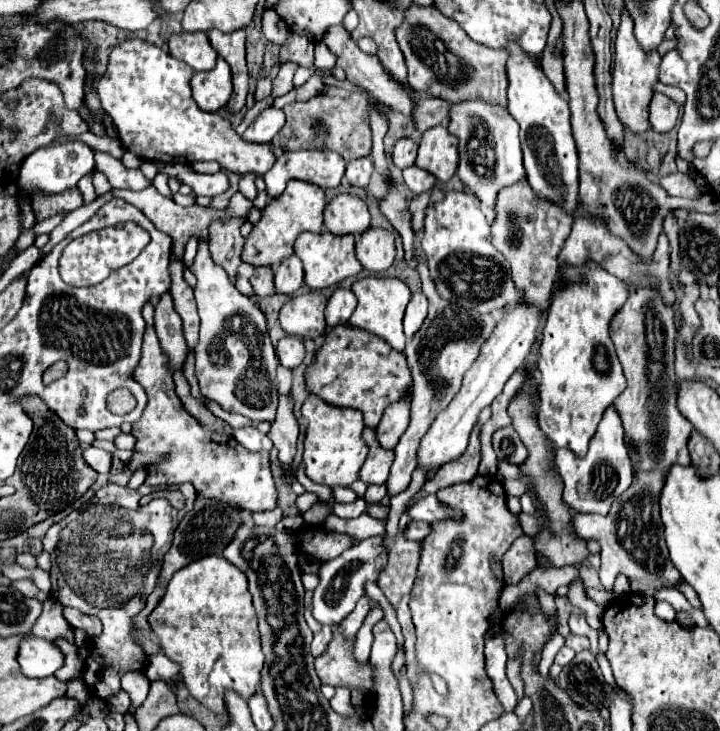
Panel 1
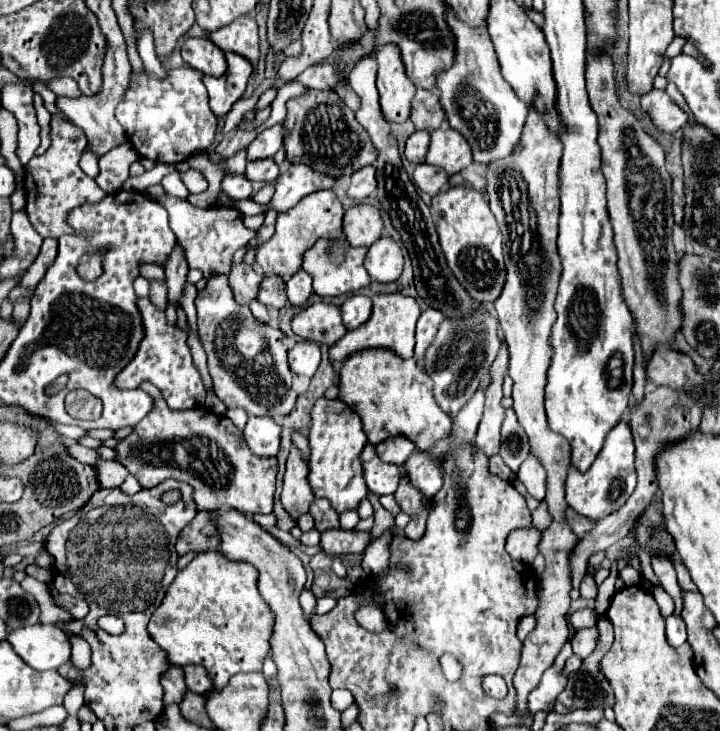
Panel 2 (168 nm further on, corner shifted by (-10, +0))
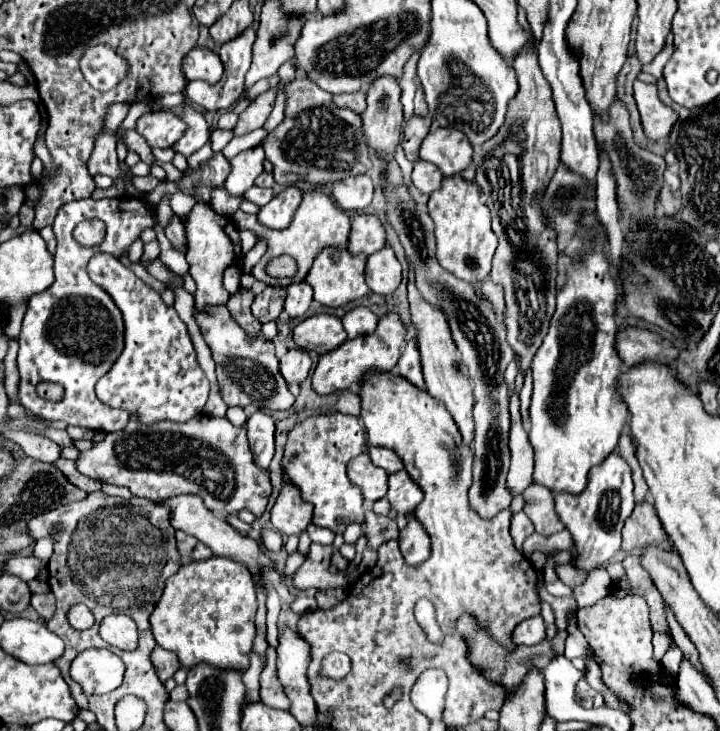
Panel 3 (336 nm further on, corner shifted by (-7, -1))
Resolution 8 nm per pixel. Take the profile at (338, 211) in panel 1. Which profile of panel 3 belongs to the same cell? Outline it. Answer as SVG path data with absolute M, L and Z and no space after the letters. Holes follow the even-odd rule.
M357 214L351 220L347 250L351 254L373 254L385 246L385 228L375 214Z

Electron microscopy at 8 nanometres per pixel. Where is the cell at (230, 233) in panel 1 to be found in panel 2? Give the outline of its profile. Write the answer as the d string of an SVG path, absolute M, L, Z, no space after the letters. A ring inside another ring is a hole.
M246 263L234 265L230 271L230 289L234 293L236 303L250 305L250 301L256 299L256 295L258 295L258 287L260 287L262 279L264 279L264 275L258 269L254 271L254 267L250 267Z

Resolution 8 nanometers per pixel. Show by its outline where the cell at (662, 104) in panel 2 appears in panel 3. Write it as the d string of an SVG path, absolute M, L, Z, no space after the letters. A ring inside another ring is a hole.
M635 80L633 90L645 136L649 140L667 138L675 124L675 110L671 110L659 100L657 84L645 84L641 80Z

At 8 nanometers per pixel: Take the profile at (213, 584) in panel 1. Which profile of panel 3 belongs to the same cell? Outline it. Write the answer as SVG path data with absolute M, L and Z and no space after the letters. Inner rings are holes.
M209 558L189 562L165 584L163 596L151 614L151 632L163 650L177 654L181 666L209 664L221 670L245 670L255 638L257 594L253 576L243 562Z

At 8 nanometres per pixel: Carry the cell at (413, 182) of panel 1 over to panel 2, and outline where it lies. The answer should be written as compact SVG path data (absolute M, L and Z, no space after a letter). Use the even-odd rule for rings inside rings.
M420 163L416 169L414 169L414 183L430 193L430 195L436 195L438 191L442 191L446 185L448 185L448 173L440 167L434 167L434 165L428 165L428 163Z

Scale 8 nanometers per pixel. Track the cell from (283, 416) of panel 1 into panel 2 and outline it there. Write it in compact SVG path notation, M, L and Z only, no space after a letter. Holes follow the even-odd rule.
M292 447L288 463L286 463L280 501L294 521L298 521L302 513L308 513L314 501L314 493L310 491L310 485L306 483L306 475L308 475L308 463L300 457L300 451Z

